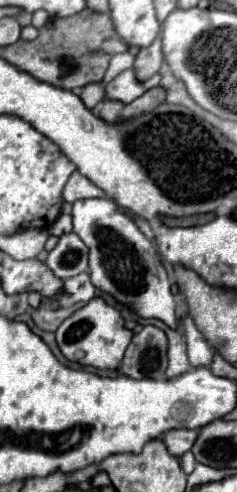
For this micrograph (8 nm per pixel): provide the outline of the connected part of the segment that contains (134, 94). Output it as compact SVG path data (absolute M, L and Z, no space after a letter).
M124 70L110 84L106 84L106 98L122 100L124 104L128 104L134 98L138 98L144 90L148 90L152 86L158 86L158 84L160 84L160 74L156 74L154 78L150 78L146 82L138 82L132 70Z

